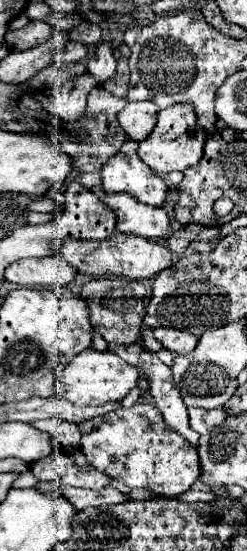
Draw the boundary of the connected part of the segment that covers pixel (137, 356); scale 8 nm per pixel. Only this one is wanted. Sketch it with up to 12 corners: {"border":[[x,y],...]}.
{"border":[[139,343],[109,345],[149,381],[163,419],[197,447],[171,369]]}

